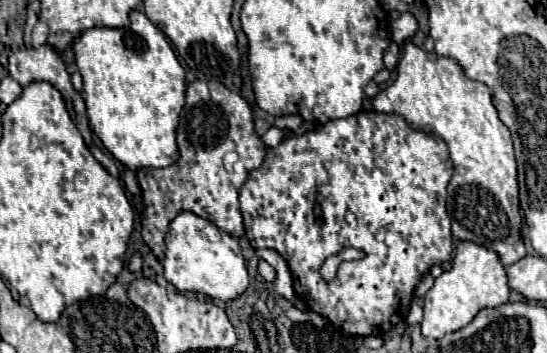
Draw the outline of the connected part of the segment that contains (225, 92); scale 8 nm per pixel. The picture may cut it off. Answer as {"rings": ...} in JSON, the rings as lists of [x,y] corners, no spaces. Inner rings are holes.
{"rings":[[[197,80],[187,86],[187,102],[177,128],[177,144],[181,152],[177,164],[167,168],[149,168],[145,170],[145,176],[137,176],[145,202],[141,234],[159,260],[165,256],[165,232],[177,212],[193,212],[217,224],[231,236],[245,234],[237,200],[239,188],[243,186],[247,174],[261,166],[267,150],[255,132],[253,112],[247,100],[217,80]],[[227,152],[239,154],[239,160],[231,170],[223,164],[223,156]]]}

